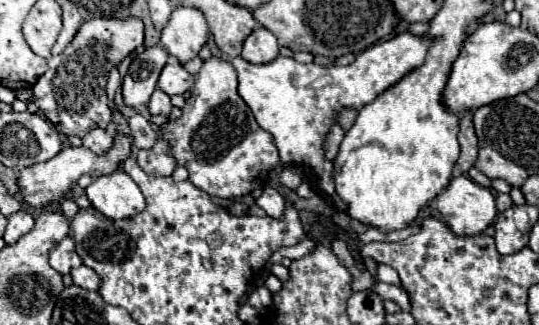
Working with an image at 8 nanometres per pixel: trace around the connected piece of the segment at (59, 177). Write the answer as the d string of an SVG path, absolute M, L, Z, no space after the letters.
M127 134L127 136L115 136L113 140L113 148L105 154L95 154L91 152L89 148L63 148L55 158L43 162L43 164L33 164L25 170L21 170L19 174L19 186L21 186L21 200L31 204L33 208L41 208L61 196L65 196L71 186L79 180L79 176L83 174L89 174L91 178L99 178L99 176L109 176L113 174L115 170L119 170L119 166L127 160L127 156L131 156L131 148L133 148L133 136Z

